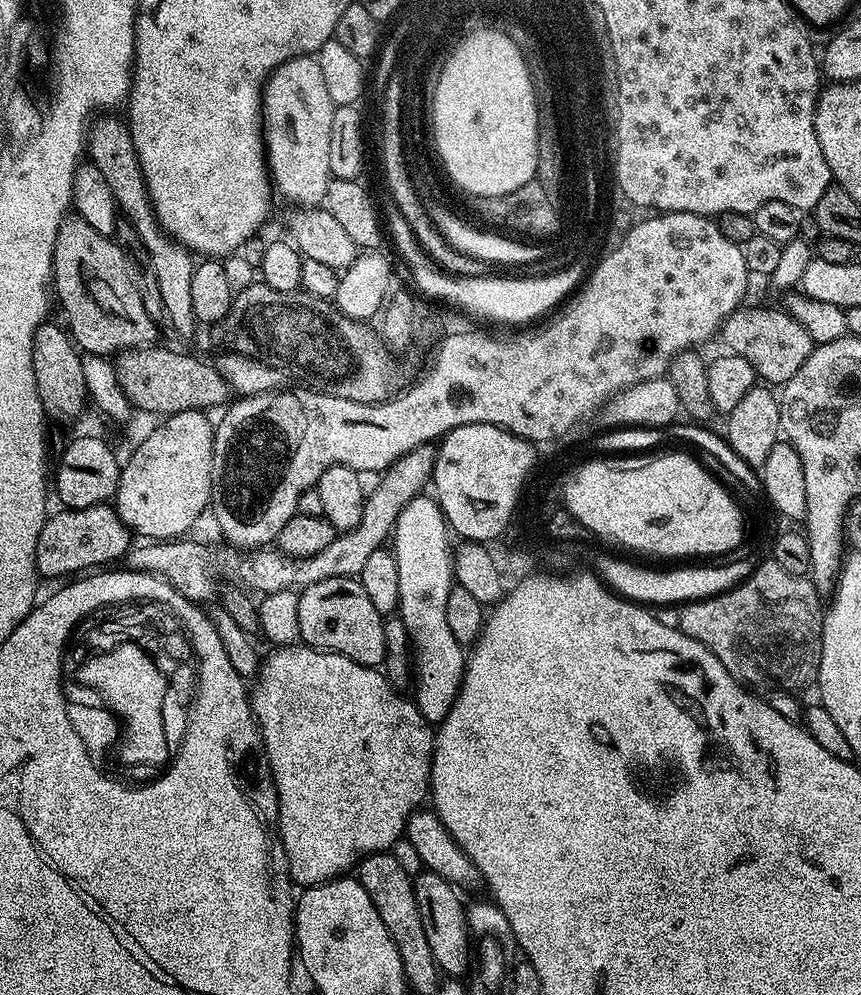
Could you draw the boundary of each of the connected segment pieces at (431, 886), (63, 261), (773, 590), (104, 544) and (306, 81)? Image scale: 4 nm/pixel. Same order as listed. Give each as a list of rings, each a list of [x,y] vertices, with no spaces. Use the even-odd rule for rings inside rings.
[[[421,871],[421,876],[415,877],[416,901],[418,914],[422,914],[422,926],[426,929],[426,942],[430,942],[430,954],[434,954],[434,962],[441,973],[448,978],[460,978],[469,971],[474,960],[474,941],[468,931],[468,914],[465,901],[460,901],[461,893],[455,884],[442,878],[437,872]]]
[[[75,214],[64,219],[54,242],[54,296],[64,307],[66,327],[81,353],[112,358],[128,349],[155,345],[158,340],[156,324],[132,277],[128,256],[116,242],[113,237],[98,234],[90,222]]]
[[[765,558],[753,567],[748,577],[733,585],[727,592],[699,600],[691,600],[680,608],[680,632],[706,646],[734,679],[752,690],[765,688],[768,692],[800,692],[808,680],[820,675],[822,658],[822,630],[825,609],[820,608],[820,596],[808,576],[790,574],[778,562]]]
[[[95,504],[89,508],[64,508],[59,511],[53,511],[49,515],[42,526],[42,534],[38,534],[36,571],[41,577],[72,578],[111,565],[116,562],[111,560],[116,560],[119,556],[120,559],[127,557],[133,547],[133,533],[129,532],[122,518],[118,518],[115,507]]]
[[[315,55],[295,56],[282,62],[264,81],[262,89],[262,131],[264,155],[268,175],[275,195],[292,204],[301,204],[304,210],[323,205],[328,181],[333,179],[330,170],[330,126],[334,126],[334,110],[326,81],[322,78],[322,66],[318,66]]]

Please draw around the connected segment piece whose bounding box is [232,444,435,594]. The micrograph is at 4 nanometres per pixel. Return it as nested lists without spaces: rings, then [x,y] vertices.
[[[423,444],[420,447],[416,447],[414,450],[407,452],[402,458],[398,459],[385,471],[377,480],[379,480],[378,484],[375,486],[374,490],[369,491],[369,494],[365,497],[364,508],[362,518],[360,519],[360,525],[357,528],[350,529],[349,532],[343,534],[337,534],[334,538],[334,542],[330,542],[330,546],[326,546],[326,550],[322,550],[319,554],[314,554],[313,556],[307,556],[306,558],[298,558],[295,560],[292,556],[285,556],[283,552],[279,550],[252,550],[247,554],[240,554],[240,556],[236,560],[236,565],[233,566],[232,572],[236,575],[235,583],[239,585],[241,589],[250,590],[253,588],[254,591],[260,592],[259,594],[267,594],[270,592],[290,592],[293,590],[303,590],[309,588],[314,582],[322,582],[326,578],[342,578],[343,576],[351,576],[353,578],[359,577],[360,571],[362,570],[363,563],[366,562],[368,558],[370,558],[371,554],[374,554],[374,551],[378,550],[380,547],[383,547],[391,537],[392,531],[395,528],[395,524],[397,522],[398,514],[401,513],[401,510],[405,508],[413,500],[414,497],[421,495],[421,492],[425,489],[423,488],[429,483],[433,472],[433,462],[435,460],[435,447],[432,444]]]

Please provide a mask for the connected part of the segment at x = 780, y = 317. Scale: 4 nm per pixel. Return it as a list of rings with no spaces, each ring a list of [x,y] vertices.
[[[741,306],[730,313],[720,326],[719,339],[724,339],[724,344],[729,353],[734,356],[746,358],[750,366],[754,366],[757,377],[769,385],[782,386],[810,358],[813,350],[812,339],[808,328],[802,326],[793,316],[783,308],[748,308]]]

